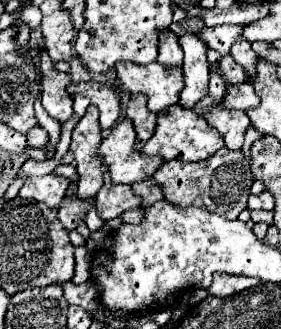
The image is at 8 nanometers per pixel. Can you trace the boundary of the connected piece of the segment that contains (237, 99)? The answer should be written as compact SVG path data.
M226 83L226 95L224 95L224 101L222 101L222 107L224 109L240 109L240 111L246 111L250 107L256 107L260 101L254 93L254 87L252 83L240 83L240 85L228 85Z

